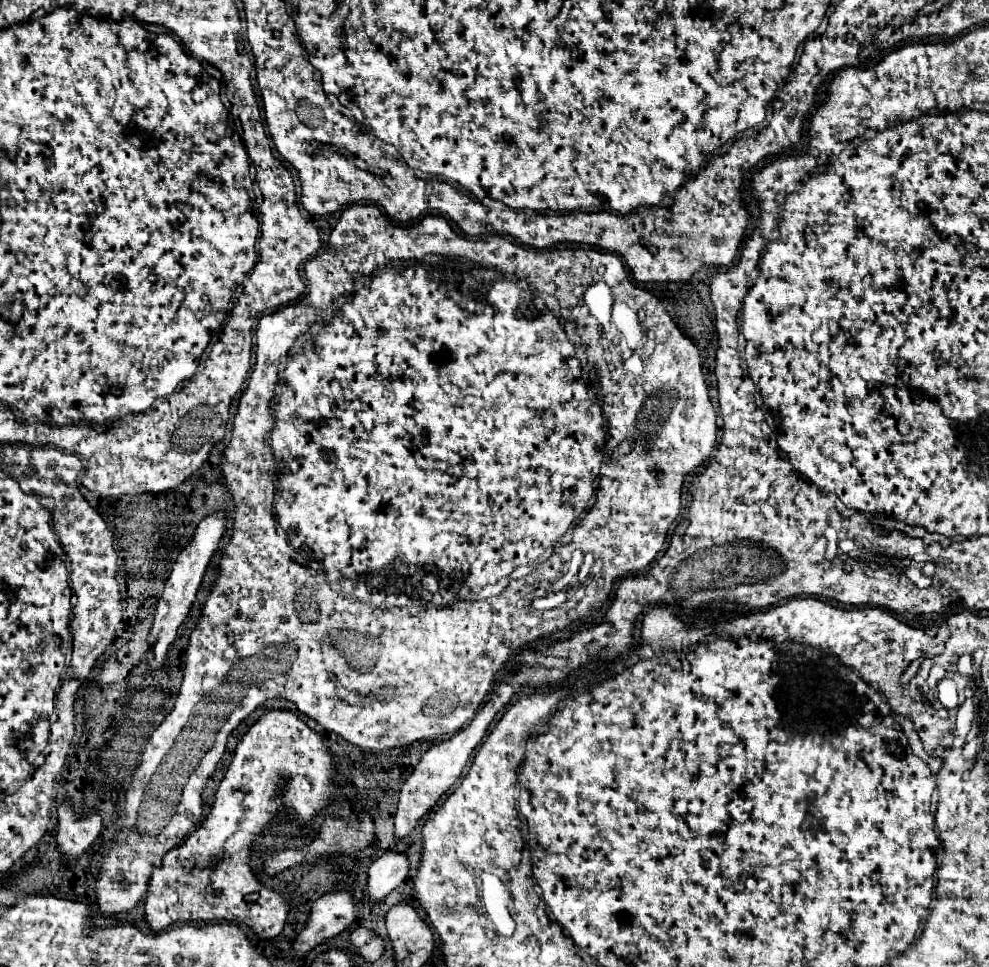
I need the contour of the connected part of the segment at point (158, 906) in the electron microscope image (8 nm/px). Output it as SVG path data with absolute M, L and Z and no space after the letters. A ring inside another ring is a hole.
M265 711L239 741L207 819L181 847L169 851L161 869L153 873L145 899L145 921L149 929L163 931L177 921L229 921L247 925L261 941L275 939L287 921L289 905L283 895L253 879L249 851L263 841L267 821L279 809L295 809L305 819L311 819L323 809L337 789L333 777L333 757L323 739L297 713Z

